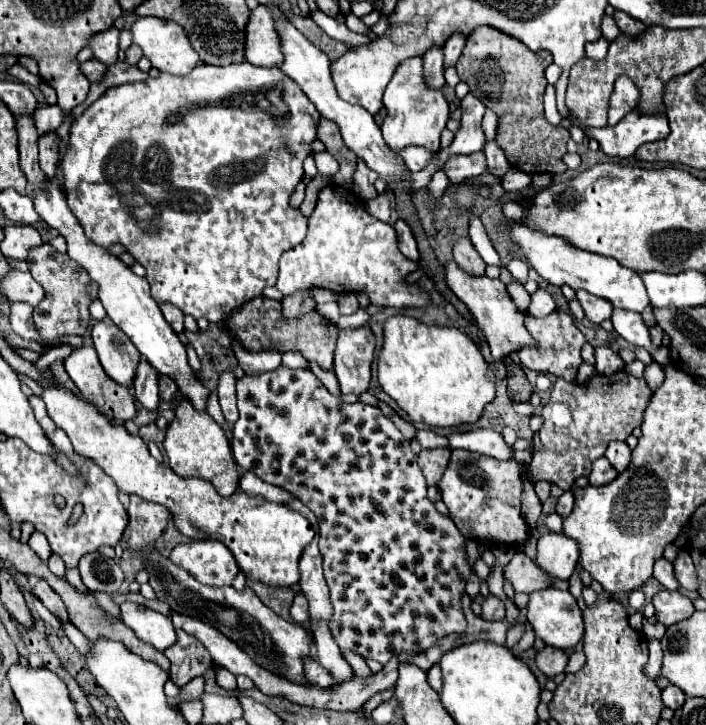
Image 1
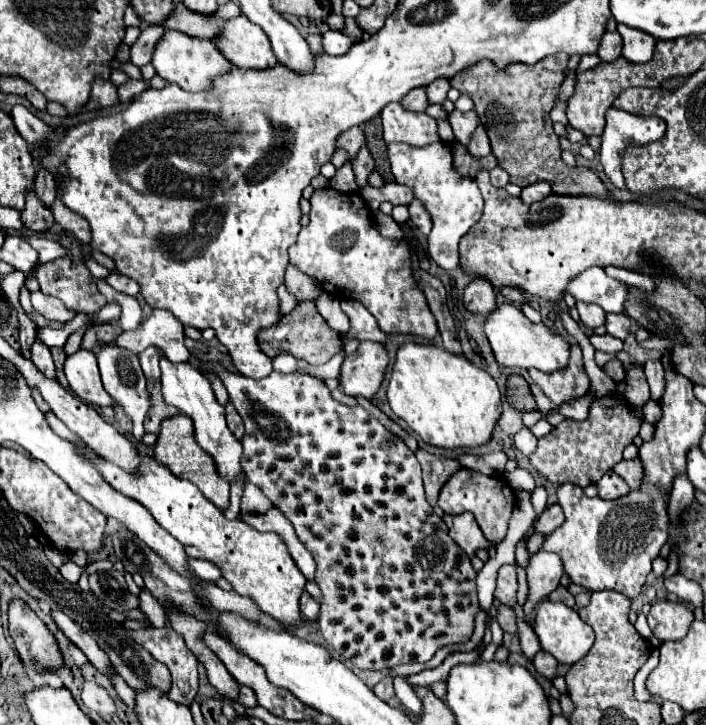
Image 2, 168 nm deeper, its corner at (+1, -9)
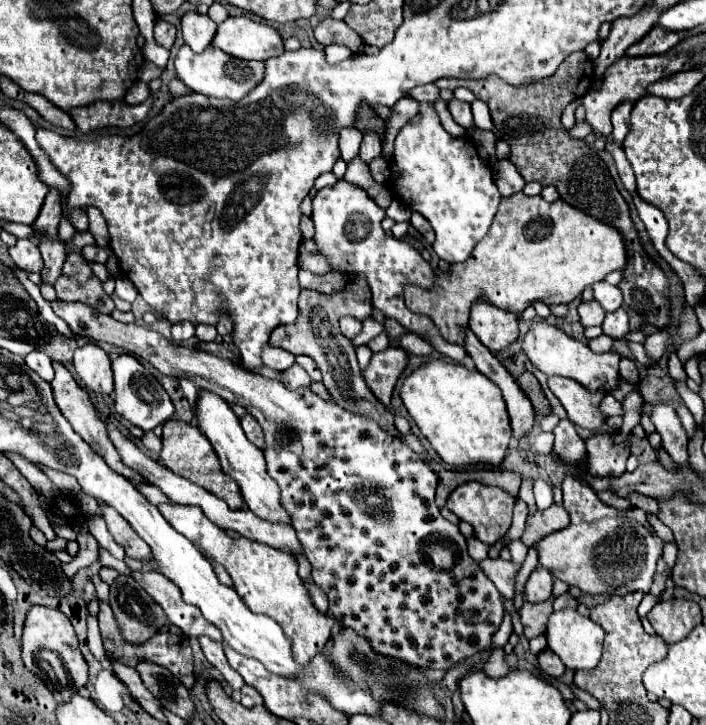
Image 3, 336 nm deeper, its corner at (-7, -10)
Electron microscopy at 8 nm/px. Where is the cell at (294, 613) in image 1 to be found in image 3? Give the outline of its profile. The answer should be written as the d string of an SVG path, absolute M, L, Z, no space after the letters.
M307 582L305 586L307 586L307 590L309 590L309 596L311 596L315 608L317 608L321 614L325 614L325 612L327 612L327 596L325 596L325 594L319 590L319 586L315 586L313 582Z

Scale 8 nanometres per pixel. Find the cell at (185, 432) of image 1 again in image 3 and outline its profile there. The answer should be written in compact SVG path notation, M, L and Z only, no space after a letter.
M167 420L163 426L163 450L161 450L161 462L171 470L177 472L179 476L191 480L193 484L209 490L211 494L215 494L217 498L225 500L227 506L231 510L239 510L243 506L243 496L239 492L239 486L231 480L227 480L227 476L223 476L221 468L219 468L219 460L215 456L215 450L211 448L209 440L199 432L199 428L187 424L187 422L179 422L179 420Z

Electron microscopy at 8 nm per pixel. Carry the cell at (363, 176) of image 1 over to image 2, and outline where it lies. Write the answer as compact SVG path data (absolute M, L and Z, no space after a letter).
M363 145L359 149L359 155L355 155L355 159L351 163L353 163L353 171L355 171L355 177L357 177L357 183L359 183L359 189L361 189L361 187L367 185L367 177L369 177L369 173L375 167L373 165L373 157L371 157L367 145Z

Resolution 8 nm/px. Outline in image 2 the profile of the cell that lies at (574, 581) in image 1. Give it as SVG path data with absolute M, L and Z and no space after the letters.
M557 587L557 589L549 595L549 599L551 599L551 601L561 601L561 603L565 603L565 605L569 605L569 607L575 607L575 599L573 599L573 595L571 595L565 587Z

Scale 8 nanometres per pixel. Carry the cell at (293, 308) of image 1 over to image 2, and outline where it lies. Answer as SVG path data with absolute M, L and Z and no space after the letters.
M287 265L285 285L289 287L291 293L299 297L299 301L309 301L319 297L319 285L315 283L315 279L311 279L309 275L303 275L303 271L299 271L297 267Z

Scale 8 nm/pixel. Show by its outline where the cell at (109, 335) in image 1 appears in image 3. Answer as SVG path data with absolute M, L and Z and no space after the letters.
M119 354L111 360L113 374L115 374L115 410L127 418L133 426L139 426L141 430L153 430L155 426L167 422L171 414L175 412L173 402L169 400L169 394L163 390L163 386L155 380L153 374L145 370L145 366L131 354Z

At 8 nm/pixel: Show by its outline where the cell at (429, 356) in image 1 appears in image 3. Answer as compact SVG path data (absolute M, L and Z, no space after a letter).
M443 358L425 362L405 378L401 400L443 462L451 466L471 466L485 462L499 464L505 458L511 438L505 400L499 386L479 370L469 370L459 362Z

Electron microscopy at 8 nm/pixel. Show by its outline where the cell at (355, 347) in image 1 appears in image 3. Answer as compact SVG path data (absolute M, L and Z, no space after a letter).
M389 346L383 352L375 352L371 356L369 366L363 370L367 386L385 406L389 406L395 382L405 366L407 366L407 352L397 346Z

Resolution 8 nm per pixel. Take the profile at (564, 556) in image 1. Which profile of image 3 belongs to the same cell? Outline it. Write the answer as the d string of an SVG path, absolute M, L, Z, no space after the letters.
M539 566L537 570L531 572L527 584L525 584L525 600L527 602L545 602L551 598L553 590L553 574L551 570Z

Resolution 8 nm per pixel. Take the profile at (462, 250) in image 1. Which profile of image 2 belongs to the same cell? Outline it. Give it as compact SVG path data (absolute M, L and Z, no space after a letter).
M473 279L463 293L465 309L471 313L481 313L481 315L489 315L495 309L497 305L495 299L497 299L495 289L485 279Z

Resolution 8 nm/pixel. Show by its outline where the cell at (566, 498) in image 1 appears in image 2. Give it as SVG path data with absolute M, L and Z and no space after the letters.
M555 503L555 505L549 505L535 521L535 533L541 533L541 535L549 535L551 531L555 531L557 527L561 527L565 521L565 515L563 515L563 509Z

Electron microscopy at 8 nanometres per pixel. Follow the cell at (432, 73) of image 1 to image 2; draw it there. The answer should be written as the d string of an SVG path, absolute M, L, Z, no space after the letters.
M417 87L413 91L409 91L403 99L401 99L401 105L409 111L425 111L427 109L427 95L425 95L425 89L423 87Z

